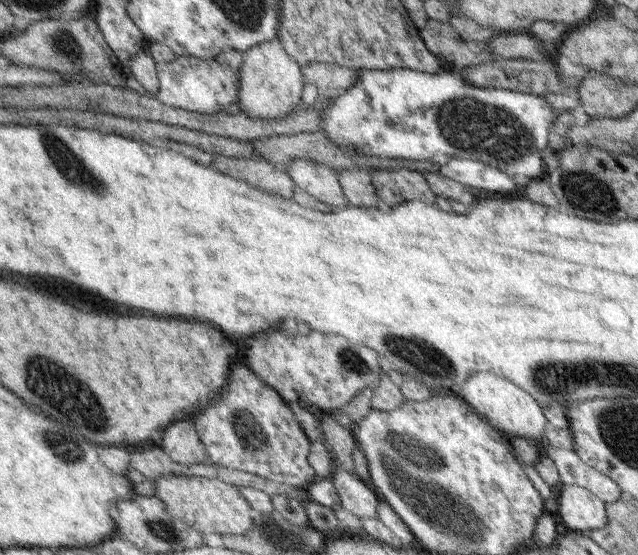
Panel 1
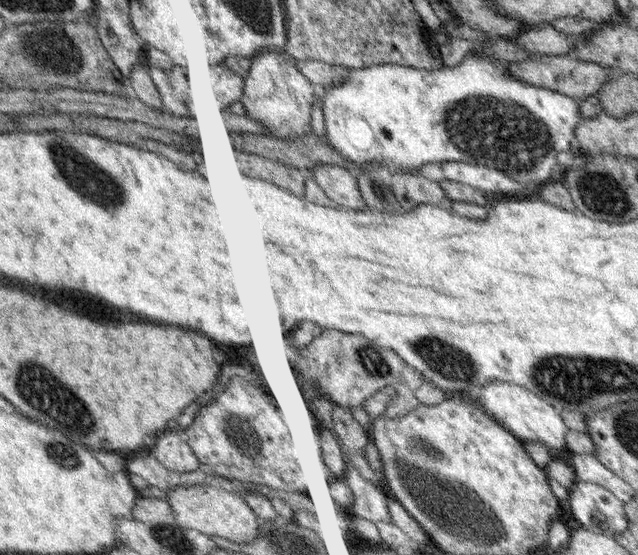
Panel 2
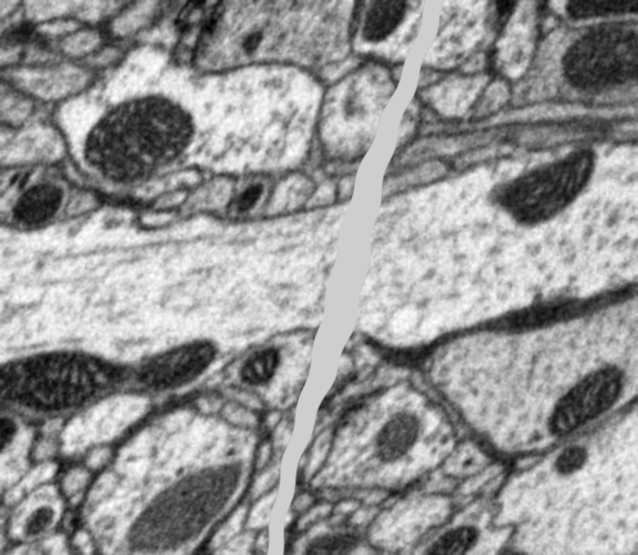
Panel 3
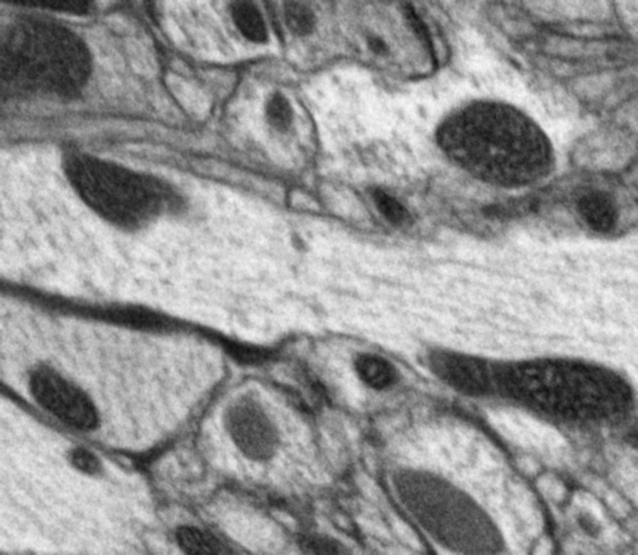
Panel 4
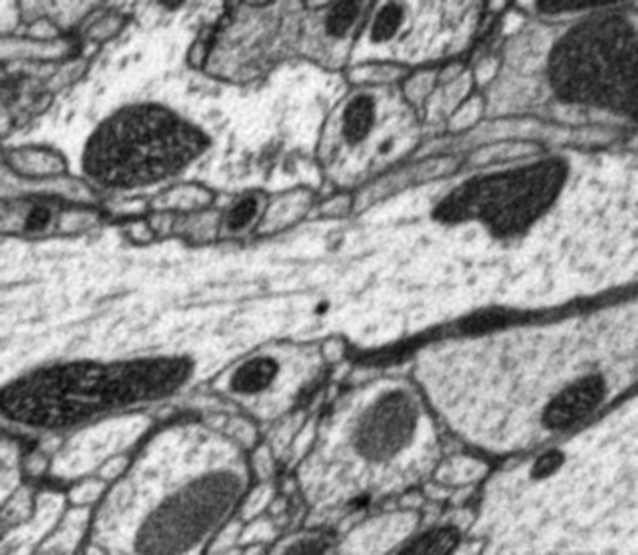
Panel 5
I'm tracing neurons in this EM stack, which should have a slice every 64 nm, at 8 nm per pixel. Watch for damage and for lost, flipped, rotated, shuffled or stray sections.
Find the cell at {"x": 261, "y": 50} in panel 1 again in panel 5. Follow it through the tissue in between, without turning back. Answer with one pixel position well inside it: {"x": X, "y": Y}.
{"x": 370, "y": 131}

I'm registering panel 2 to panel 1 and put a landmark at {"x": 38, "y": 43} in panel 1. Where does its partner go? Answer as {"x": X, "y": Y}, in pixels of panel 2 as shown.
{"x": 31, "y": 45}

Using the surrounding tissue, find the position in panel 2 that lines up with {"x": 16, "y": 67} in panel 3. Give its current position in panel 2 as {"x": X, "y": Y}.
{"x": 627, "y": 65}

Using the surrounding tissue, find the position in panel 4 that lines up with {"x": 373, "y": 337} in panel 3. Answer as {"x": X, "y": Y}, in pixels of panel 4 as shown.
{"x": 282, "y": 332}

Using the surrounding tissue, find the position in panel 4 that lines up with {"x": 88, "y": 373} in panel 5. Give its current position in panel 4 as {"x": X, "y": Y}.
{"x": 549, "y": 373}

